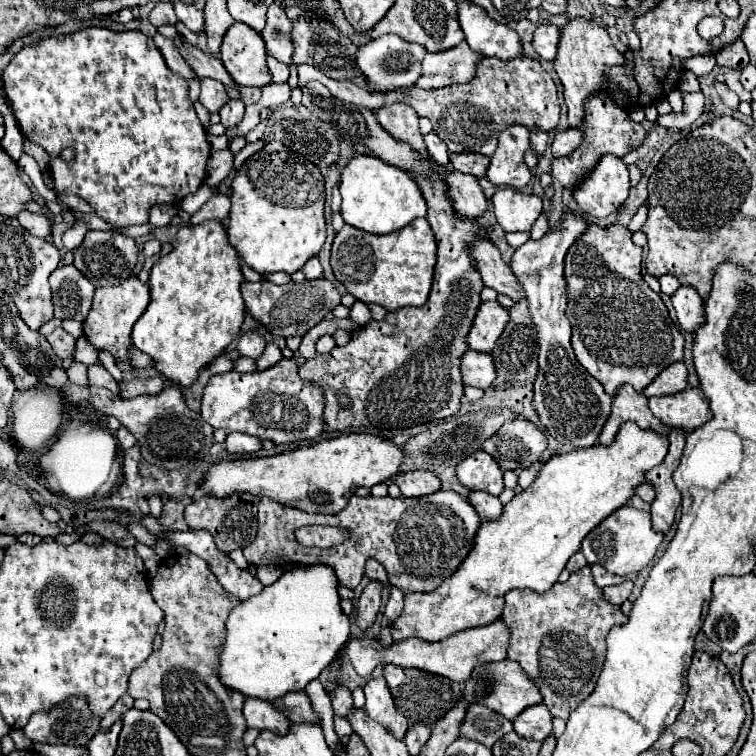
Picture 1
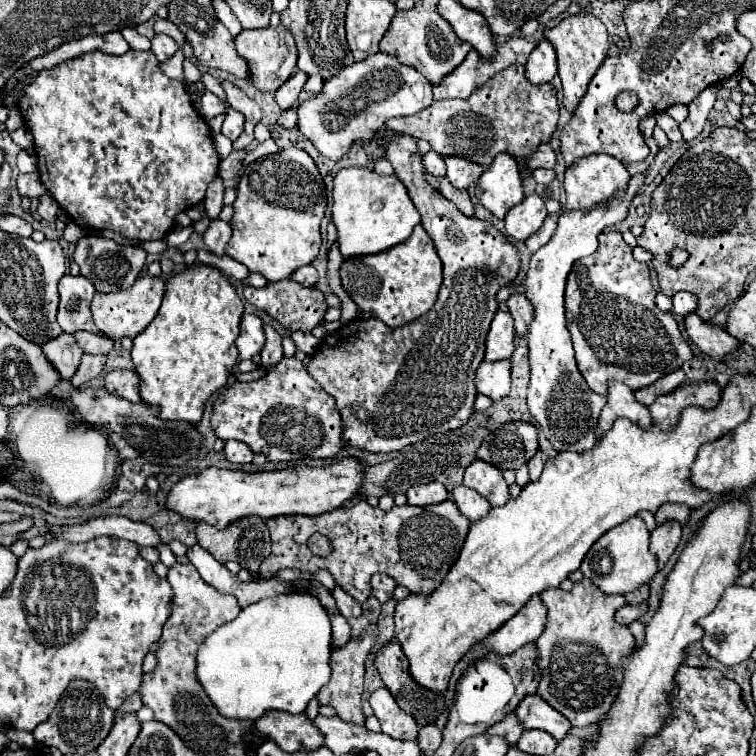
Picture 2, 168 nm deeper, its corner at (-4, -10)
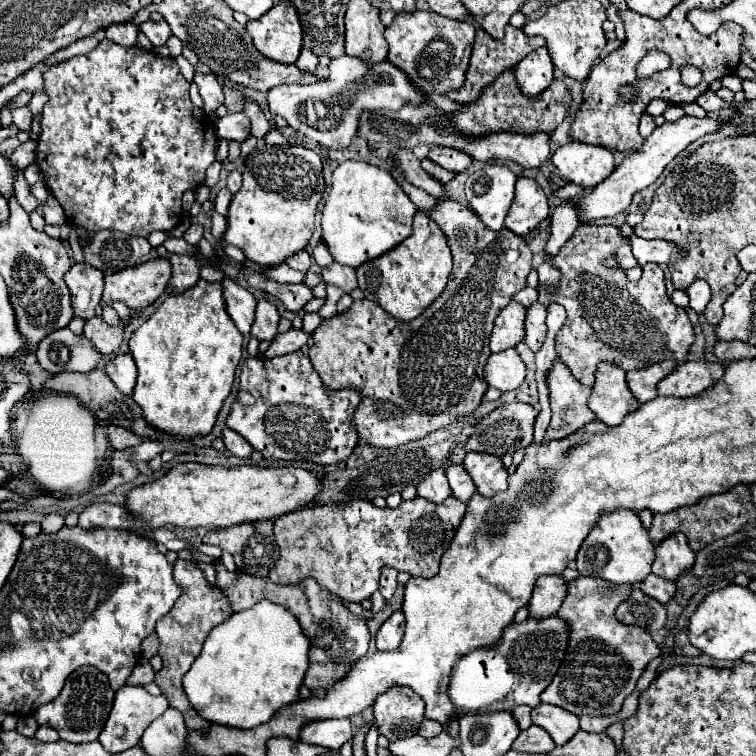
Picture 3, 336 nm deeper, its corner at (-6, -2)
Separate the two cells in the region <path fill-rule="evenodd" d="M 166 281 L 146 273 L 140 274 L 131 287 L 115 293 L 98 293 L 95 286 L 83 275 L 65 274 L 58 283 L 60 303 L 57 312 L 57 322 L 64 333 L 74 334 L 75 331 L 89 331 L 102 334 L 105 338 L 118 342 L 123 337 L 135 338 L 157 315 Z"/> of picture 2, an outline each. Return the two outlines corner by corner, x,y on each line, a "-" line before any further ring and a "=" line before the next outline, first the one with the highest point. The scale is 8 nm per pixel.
146,273
140,274
131,287
115,293
94,293
91,301
91,314
95,326
105,338
118,342
123,337
135,338
157,315
163,295
166,290
166,281
161,277
154,277
=
65,274
58,283
60,303
57,322
64,333
89,331
100,334
92,318
90,306
96,293
95,286
83,275

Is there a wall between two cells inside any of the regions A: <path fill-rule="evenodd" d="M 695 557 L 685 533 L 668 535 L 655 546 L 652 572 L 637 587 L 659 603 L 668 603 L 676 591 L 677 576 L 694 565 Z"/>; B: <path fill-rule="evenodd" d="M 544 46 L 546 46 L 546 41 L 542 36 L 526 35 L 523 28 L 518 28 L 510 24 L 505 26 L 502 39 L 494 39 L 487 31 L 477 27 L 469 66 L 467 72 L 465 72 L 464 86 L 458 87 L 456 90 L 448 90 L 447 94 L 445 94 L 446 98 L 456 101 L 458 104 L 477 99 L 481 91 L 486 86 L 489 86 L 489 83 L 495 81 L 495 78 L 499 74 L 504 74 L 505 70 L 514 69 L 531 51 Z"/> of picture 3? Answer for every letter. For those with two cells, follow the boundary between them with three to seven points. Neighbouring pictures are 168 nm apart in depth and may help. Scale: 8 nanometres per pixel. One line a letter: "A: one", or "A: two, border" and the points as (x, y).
A: two, border (651, 572), (663, 578), (674, 582)
B: one

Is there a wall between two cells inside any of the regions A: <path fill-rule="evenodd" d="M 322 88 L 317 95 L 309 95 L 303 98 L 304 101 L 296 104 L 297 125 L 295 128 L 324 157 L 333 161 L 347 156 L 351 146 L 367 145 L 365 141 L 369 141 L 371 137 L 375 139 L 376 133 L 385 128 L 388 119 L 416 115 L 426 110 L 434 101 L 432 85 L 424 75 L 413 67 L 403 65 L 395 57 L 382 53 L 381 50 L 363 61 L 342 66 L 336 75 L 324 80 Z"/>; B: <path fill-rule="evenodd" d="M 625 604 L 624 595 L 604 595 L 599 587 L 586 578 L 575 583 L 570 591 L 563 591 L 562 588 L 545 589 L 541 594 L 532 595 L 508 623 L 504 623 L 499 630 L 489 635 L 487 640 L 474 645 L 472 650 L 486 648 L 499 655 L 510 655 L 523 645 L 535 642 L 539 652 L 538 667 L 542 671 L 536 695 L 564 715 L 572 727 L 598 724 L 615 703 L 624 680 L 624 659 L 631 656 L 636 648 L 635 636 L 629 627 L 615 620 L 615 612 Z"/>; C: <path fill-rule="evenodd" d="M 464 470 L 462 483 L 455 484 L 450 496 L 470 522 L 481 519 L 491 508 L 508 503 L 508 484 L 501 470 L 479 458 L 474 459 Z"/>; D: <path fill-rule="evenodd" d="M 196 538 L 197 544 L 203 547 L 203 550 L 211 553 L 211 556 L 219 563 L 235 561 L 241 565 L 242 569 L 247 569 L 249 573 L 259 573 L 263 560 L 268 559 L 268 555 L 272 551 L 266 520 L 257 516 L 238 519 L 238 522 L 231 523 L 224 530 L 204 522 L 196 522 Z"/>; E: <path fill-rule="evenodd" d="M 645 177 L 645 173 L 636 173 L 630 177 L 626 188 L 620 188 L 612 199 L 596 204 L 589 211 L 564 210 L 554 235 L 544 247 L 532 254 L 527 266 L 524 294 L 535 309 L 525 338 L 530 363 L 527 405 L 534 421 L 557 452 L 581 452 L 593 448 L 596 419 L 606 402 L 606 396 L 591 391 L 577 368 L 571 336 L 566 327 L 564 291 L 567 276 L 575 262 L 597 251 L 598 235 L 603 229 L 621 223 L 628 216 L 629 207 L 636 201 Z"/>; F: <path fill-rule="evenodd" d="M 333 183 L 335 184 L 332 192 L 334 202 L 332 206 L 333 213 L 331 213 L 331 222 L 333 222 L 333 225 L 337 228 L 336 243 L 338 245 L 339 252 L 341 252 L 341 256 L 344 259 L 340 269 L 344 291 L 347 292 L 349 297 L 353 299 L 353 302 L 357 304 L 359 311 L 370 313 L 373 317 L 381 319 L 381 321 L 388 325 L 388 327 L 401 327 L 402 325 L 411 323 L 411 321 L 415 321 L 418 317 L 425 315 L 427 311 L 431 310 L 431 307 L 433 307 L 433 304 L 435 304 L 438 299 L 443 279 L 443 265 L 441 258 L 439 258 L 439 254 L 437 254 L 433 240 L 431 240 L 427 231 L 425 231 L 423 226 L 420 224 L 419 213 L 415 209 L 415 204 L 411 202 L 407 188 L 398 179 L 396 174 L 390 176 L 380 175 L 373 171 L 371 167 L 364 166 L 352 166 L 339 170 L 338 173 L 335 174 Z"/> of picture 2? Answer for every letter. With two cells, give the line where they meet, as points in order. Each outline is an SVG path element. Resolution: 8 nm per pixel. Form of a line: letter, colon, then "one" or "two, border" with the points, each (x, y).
A: one
B: two, border (540, 594), (546, 607), (547, 615), (544, 628), (535, 641)
C: two, border (462, 481), (469, 488), (476, 490), (491, 507)
D: one
E: one
F: two, border (419, 224), (411, 231), (407, 238), (381, 252), (344, 260)

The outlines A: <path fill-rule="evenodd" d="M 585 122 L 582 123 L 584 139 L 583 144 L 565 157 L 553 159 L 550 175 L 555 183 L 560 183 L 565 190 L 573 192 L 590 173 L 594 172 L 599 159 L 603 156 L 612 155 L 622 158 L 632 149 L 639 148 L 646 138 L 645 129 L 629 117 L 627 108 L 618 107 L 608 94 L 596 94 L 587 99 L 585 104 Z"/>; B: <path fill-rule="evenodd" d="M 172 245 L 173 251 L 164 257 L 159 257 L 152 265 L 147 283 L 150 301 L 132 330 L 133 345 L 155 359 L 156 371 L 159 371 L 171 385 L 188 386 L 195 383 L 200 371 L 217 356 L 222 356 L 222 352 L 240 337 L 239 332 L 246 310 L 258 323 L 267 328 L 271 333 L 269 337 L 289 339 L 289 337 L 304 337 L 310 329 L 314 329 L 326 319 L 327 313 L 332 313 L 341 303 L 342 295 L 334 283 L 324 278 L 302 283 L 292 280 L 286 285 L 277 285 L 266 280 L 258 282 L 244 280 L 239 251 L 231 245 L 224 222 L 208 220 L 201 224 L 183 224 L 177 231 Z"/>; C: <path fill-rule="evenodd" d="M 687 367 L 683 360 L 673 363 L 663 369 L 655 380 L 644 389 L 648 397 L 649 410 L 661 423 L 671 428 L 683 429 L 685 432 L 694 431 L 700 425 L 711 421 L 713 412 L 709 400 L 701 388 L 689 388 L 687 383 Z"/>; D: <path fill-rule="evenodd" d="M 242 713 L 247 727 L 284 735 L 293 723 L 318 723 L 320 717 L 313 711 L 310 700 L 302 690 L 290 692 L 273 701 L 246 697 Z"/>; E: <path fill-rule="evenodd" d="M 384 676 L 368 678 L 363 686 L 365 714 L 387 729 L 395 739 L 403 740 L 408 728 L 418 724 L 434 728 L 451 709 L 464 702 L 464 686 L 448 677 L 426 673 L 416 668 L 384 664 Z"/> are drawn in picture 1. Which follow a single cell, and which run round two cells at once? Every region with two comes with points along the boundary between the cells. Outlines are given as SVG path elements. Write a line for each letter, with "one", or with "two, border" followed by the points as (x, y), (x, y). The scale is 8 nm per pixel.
A: one
B: two, border (244, 280), (240, 284), (239, 289), (245, 310)
C: two, border (688, 388), (676, 393), (662, 396), (653, 395), (648, 398)
D: two, border (270, 703), (281, 712), (292, 721)
E: two, border (384, 676), (383, 678), (390, 690), (394, 706), (406, 718), (408, 727)

